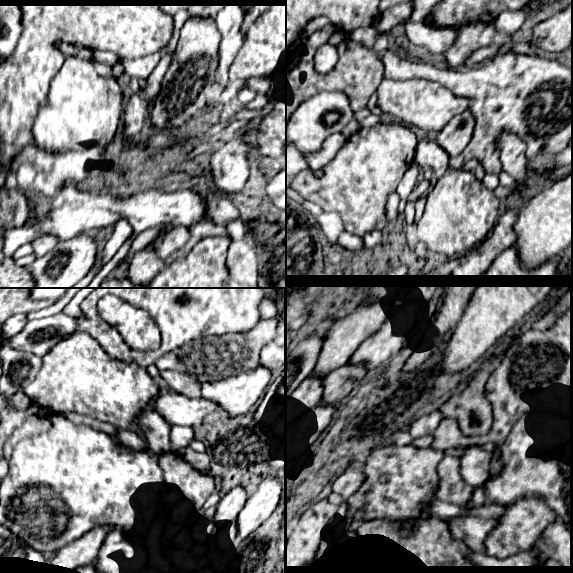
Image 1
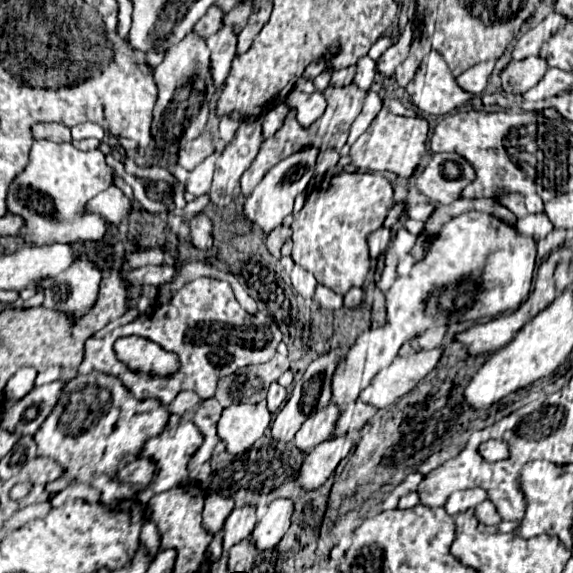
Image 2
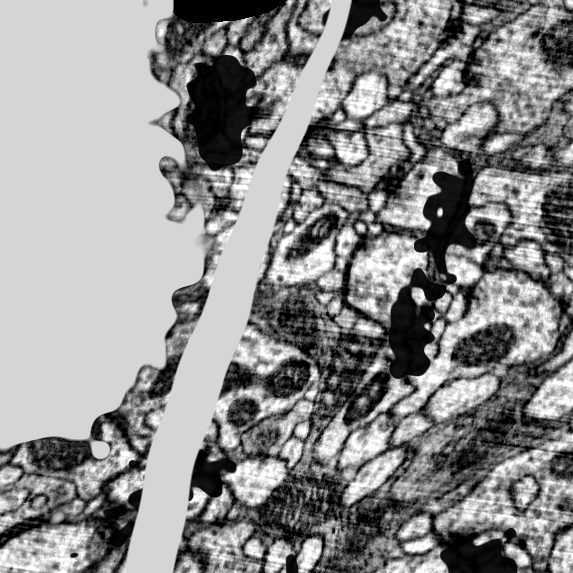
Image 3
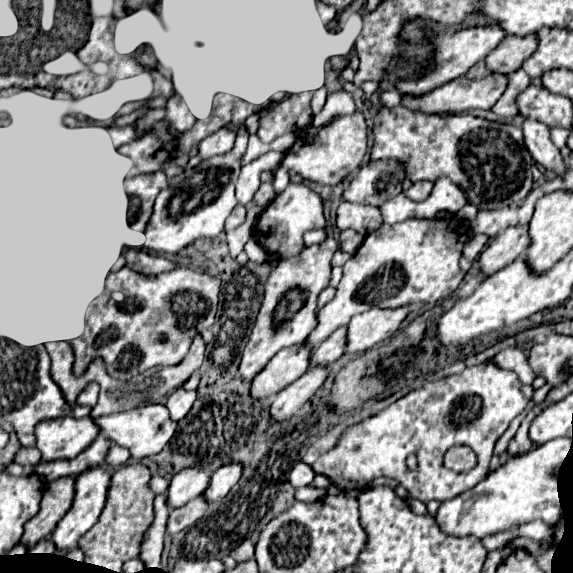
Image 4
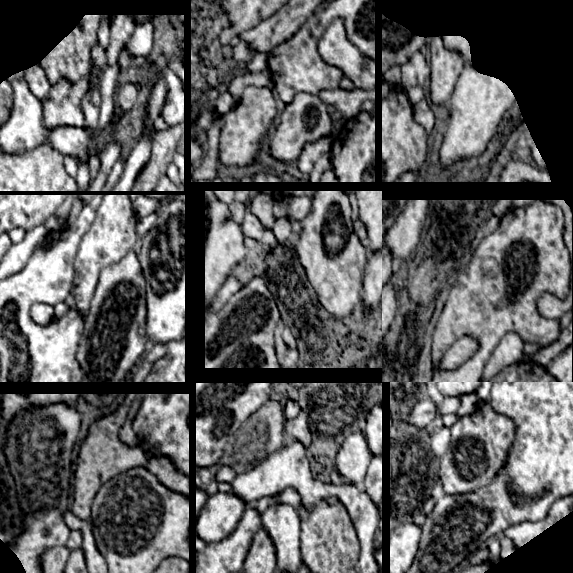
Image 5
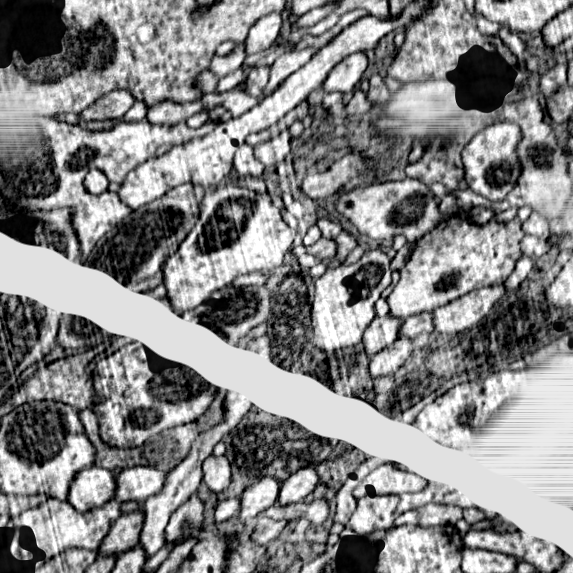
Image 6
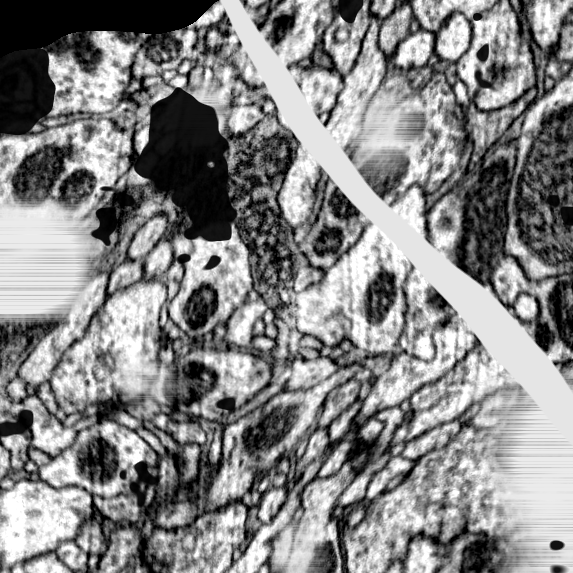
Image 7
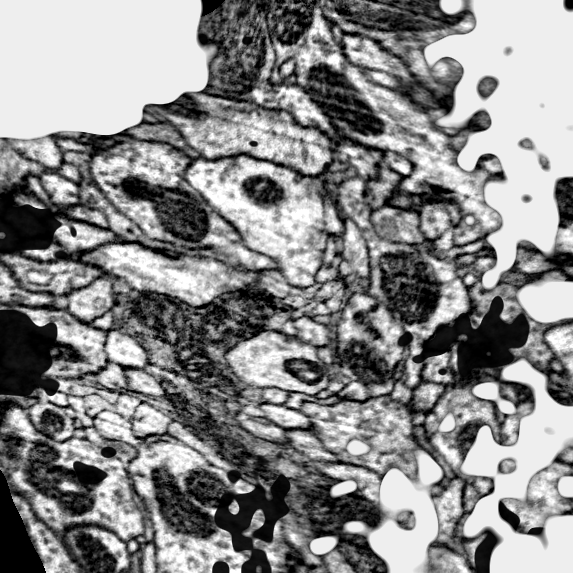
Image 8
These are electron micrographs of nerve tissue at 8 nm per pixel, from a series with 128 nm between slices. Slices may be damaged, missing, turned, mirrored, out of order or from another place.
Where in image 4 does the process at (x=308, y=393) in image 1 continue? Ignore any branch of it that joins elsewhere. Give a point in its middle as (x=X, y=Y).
(x=291, y=365)

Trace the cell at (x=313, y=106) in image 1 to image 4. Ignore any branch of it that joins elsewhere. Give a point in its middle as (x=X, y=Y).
(x=196, y=206)

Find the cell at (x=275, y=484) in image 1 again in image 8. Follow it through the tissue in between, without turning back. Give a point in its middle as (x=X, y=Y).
(x=137, y=381)

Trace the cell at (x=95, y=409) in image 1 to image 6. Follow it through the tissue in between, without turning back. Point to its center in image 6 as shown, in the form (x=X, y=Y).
(x=40, y=446)

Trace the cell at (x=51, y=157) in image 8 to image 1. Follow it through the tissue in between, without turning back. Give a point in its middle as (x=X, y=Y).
(x=177, y=409)

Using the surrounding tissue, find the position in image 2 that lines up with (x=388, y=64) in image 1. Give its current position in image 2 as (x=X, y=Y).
(x=374, y=108)

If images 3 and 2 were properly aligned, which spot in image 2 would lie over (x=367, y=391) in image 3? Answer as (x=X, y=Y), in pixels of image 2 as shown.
(x=328, y=358)

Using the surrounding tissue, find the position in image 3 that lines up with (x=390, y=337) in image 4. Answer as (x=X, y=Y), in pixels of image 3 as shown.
(x=495, y=397)

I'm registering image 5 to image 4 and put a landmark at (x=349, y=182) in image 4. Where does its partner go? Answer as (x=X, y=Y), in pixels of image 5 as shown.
(x=287, y=124)

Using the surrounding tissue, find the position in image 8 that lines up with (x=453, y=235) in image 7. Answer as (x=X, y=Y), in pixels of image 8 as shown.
(x=240, y=142)

